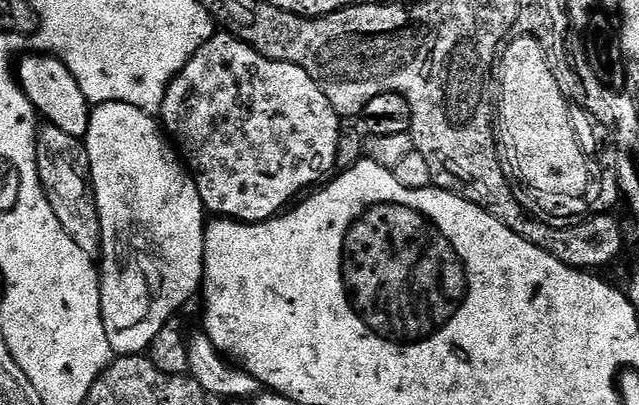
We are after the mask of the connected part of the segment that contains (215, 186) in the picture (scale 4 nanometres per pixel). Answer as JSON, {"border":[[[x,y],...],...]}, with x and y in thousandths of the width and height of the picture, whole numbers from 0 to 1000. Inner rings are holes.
{"border":[[[340,81],[329,101],[308,116],[294,158],[275,183],[274,195],[260,220],[260,240],[254,249],[247,294],[255,321],[272,346],[274,360],[285,385],[285,400],[310,467],[310,486],[316,486],[321,523],[347,541],[366,541],[372,551],[413,551],[440,528],[465,489],[462,481],[468,472],[480,474],[484,469],[480,462],[487,452],[499,454],[502,449],[499,442],[505,432],[518,435],[521,430],[520,410],[524,407],[526,380],[532,373],[534,286],[527,284],[516,259],[516,249],[510,249],[510,230],[504,230],[504,220],[498,220],[498,210],[485,190],[485,180],[479,180],[479,170],[459,156],[443,156],[410,141],[391,111],[385,111],[377,96],[368,96],[365,86],[355,81]]]}

